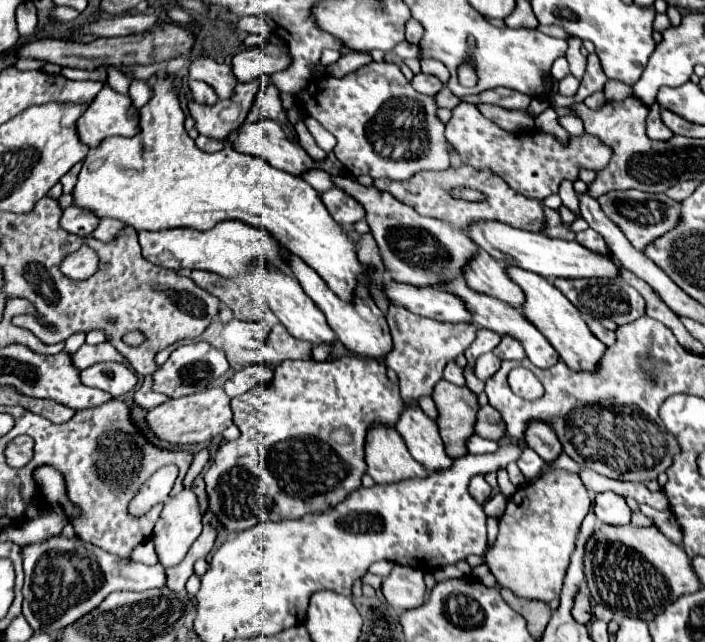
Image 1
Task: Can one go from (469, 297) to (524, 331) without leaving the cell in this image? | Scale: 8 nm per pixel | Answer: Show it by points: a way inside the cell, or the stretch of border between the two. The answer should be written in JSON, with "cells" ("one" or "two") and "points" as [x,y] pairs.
{"cells":"one","points":[[500,311]]}

